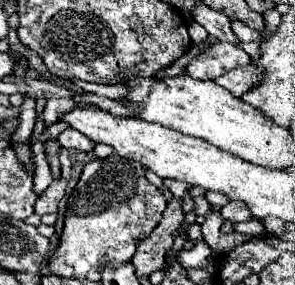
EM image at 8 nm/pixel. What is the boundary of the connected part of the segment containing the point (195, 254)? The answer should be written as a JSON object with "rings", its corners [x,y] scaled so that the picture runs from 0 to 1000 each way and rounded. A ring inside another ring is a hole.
{"rings":[[[675,839],[647,881],[620,881],[614,888],[614,930],[627,944],[641,944],[641,937],[695,944],[702,923],[708,923],[708,895],[715,895],[708,860],[695,853],[695,839]]]}

